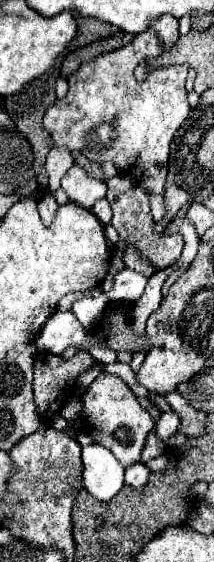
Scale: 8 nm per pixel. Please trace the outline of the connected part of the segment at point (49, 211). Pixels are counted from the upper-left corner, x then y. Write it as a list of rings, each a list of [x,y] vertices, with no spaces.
[[[52,194],[44,196],[40,202],[38,202],[38,212],[40,212],[40,218],[46,226],[50,226],[54,222],[54,216],[56,216],[56,210],[58,210],[58,204],[54,200]]]

